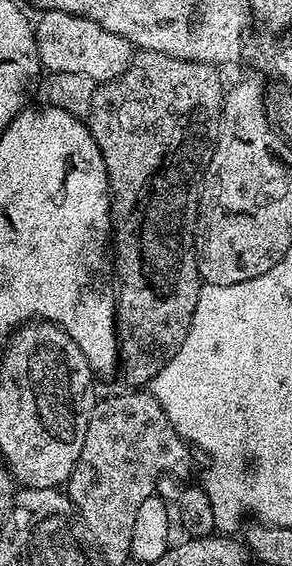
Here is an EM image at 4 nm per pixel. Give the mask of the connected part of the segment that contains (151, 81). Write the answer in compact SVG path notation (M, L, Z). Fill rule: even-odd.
M138 50L129 63L129 67L119 77L98 85L95 97L91 97L91 109L87 116L87 126L95 145L99 145L99 153L103 157L103 165L107 169L109 182L109 225L111 228L111 267L115 272L115 302L117 304L117 353L119 371L125 374L129 385L148 384L179 353L187 333L191 329L191 321L195 313L195 305L199 301L199 293L203 280L197 268L197 249L195 246L195 224L197 221L197 200L199 184L209 163L211 153L215 149L215 141L219 137L221 124L221 104L225 101L226 88L221 87L221 75L211 63L183 61L175 57L167 57L158 51Z

